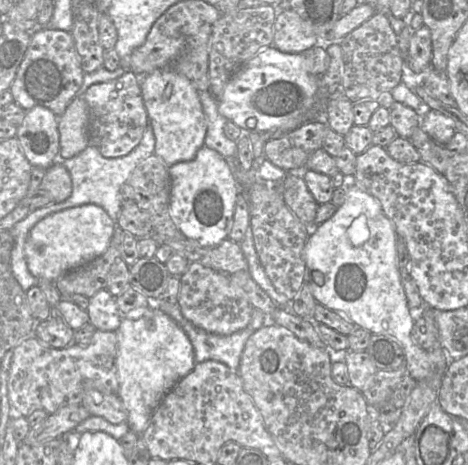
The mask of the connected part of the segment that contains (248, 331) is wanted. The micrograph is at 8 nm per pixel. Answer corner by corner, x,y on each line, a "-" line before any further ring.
162,299
151,303
173,318
188,335
197,363
215,360
225,364
237,374
246,341
255,331
269,322
269,318
261,310
254,308
247,327
231,335
218,335
193,325
183,316
178,303
170,304

